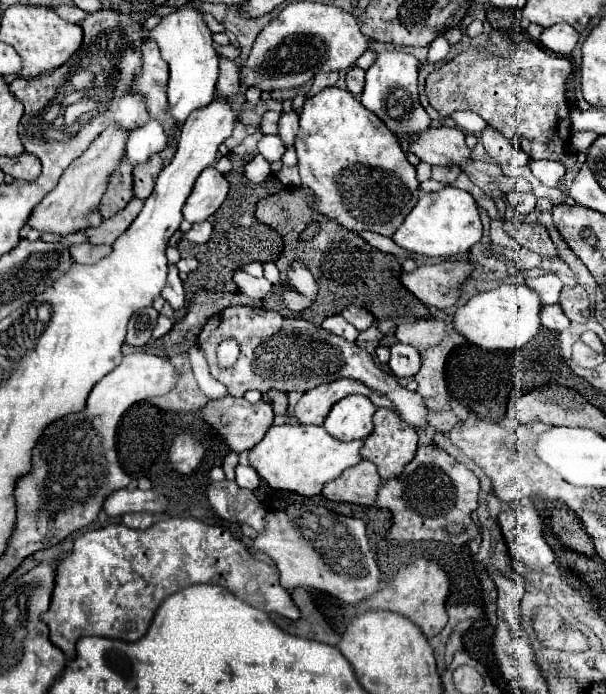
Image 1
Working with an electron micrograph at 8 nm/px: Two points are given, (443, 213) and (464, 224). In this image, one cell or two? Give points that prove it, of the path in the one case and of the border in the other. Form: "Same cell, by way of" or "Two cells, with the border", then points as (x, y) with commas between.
Same cell, by way of (454, 217)

